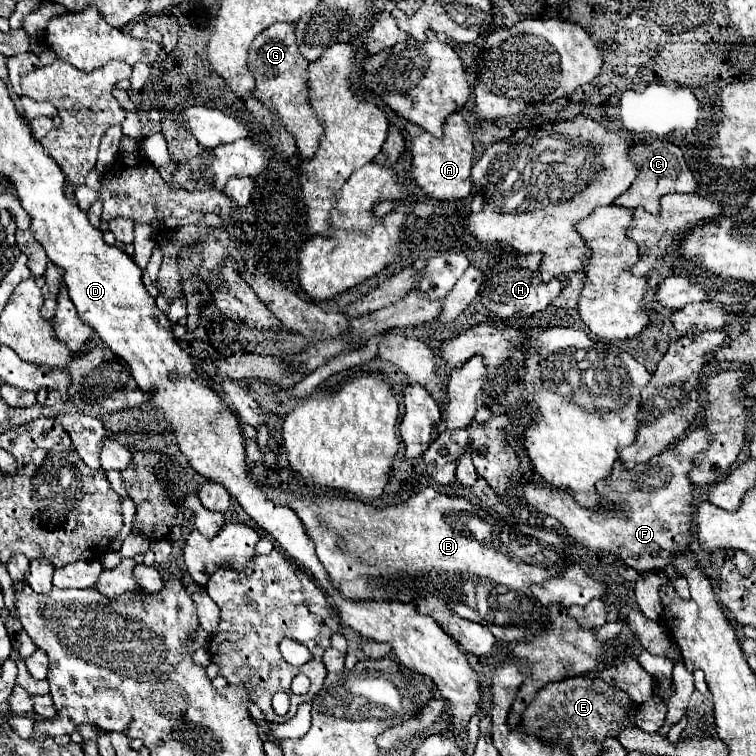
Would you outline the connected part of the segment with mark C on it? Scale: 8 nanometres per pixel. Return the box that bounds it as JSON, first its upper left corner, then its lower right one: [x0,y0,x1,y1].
[614,142,696,214]

